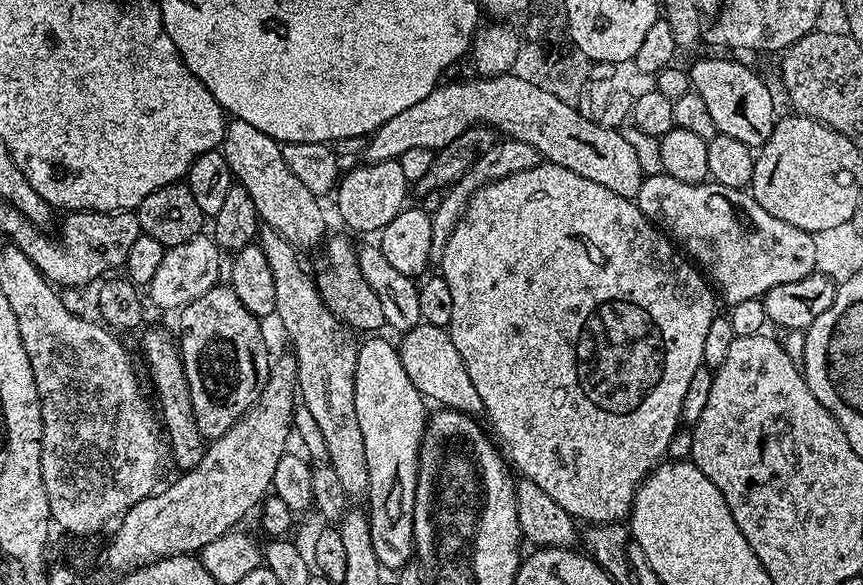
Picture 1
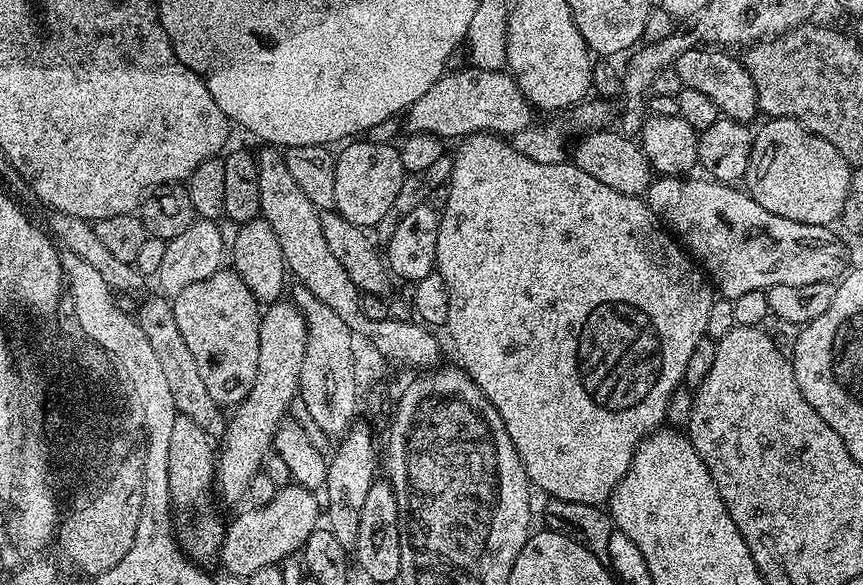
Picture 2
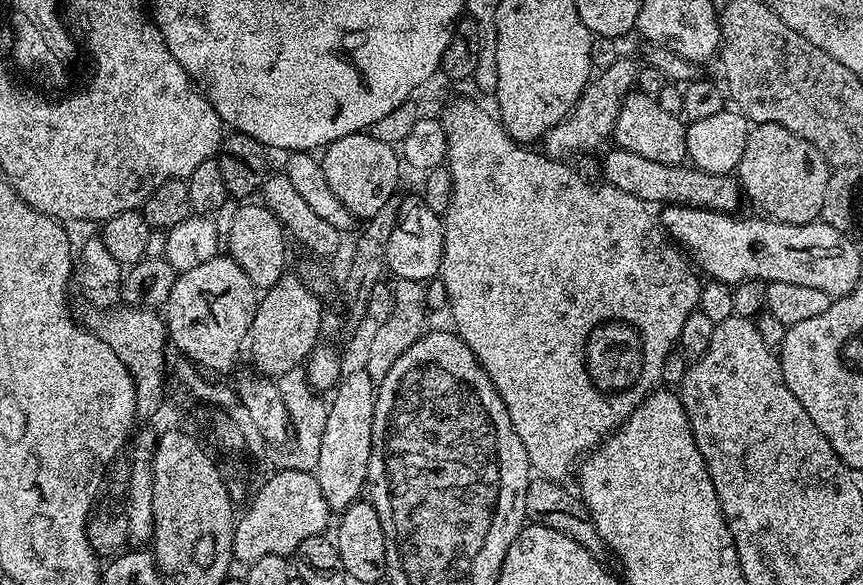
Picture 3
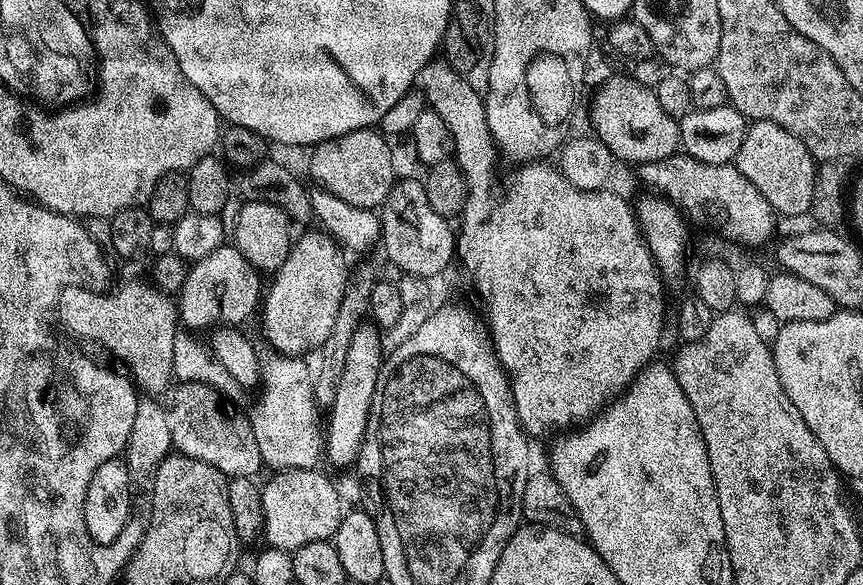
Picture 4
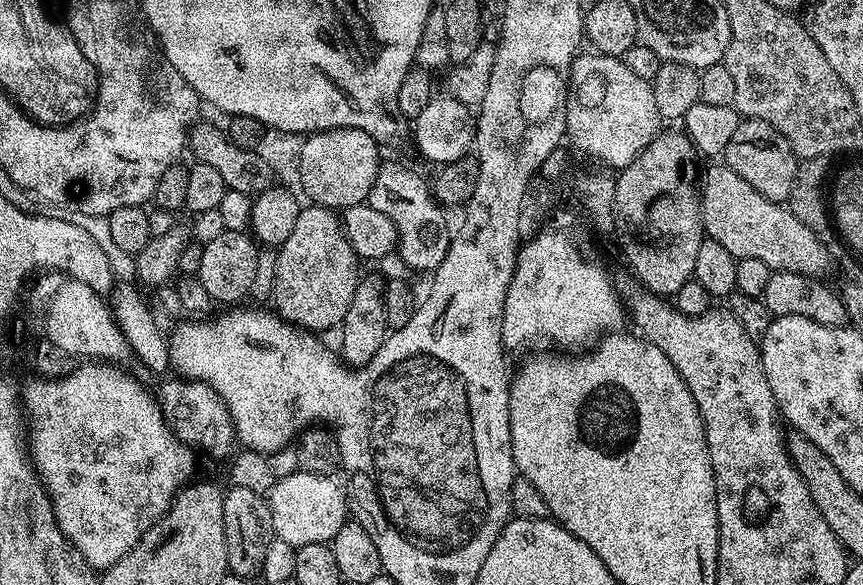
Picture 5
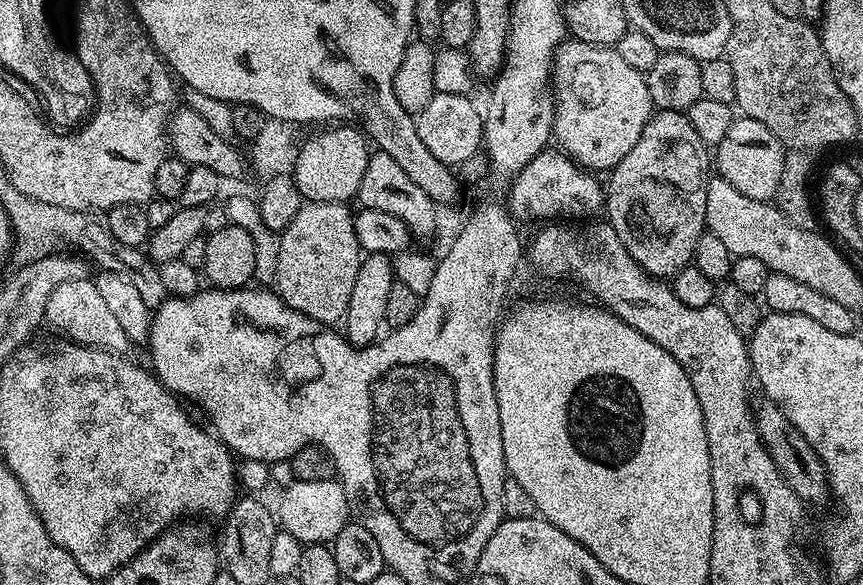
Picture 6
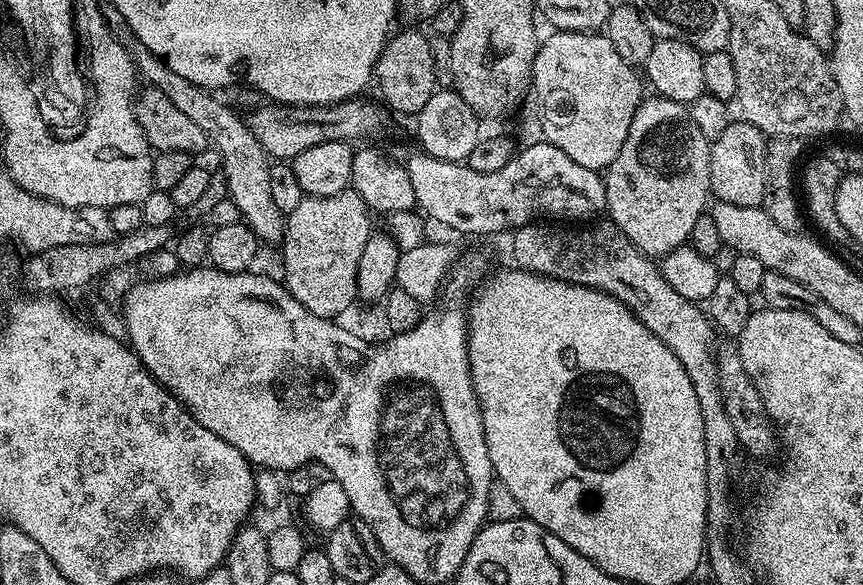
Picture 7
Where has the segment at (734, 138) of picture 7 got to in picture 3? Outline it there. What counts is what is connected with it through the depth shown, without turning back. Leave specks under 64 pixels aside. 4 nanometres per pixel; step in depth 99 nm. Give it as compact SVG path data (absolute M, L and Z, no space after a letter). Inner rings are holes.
M757 124L748 133L746 151L738 169L738 183L743 195L747 199L749 196L765 217L781 220L784 224L810 224L820 220L820 211L828 193L829 171L828 161L817 148L810 146L810 142L777 124Z

